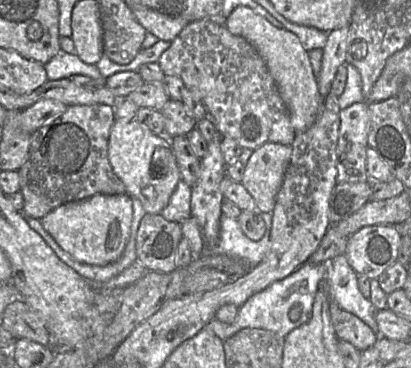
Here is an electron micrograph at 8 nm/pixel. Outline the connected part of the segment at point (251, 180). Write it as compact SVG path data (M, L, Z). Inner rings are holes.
M266 142L253 150L241 182L253 197L258 211L272 212L274 209L291 155L291 145L275 142Z

